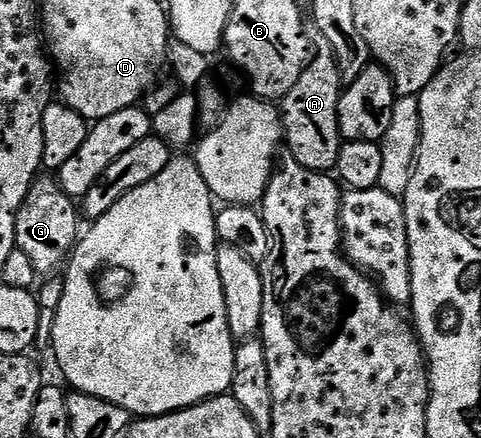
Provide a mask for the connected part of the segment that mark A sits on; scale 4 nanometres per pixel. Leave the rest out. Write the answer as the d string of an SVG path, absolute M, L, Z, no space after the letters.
M322 51L310 57L301 78L297 78L297 86L282 97L282 135L285 148L291 151L290 159L301 162L309 170L330 173L345 142L339 132L339 98L345 87L345 76L330 51Z

